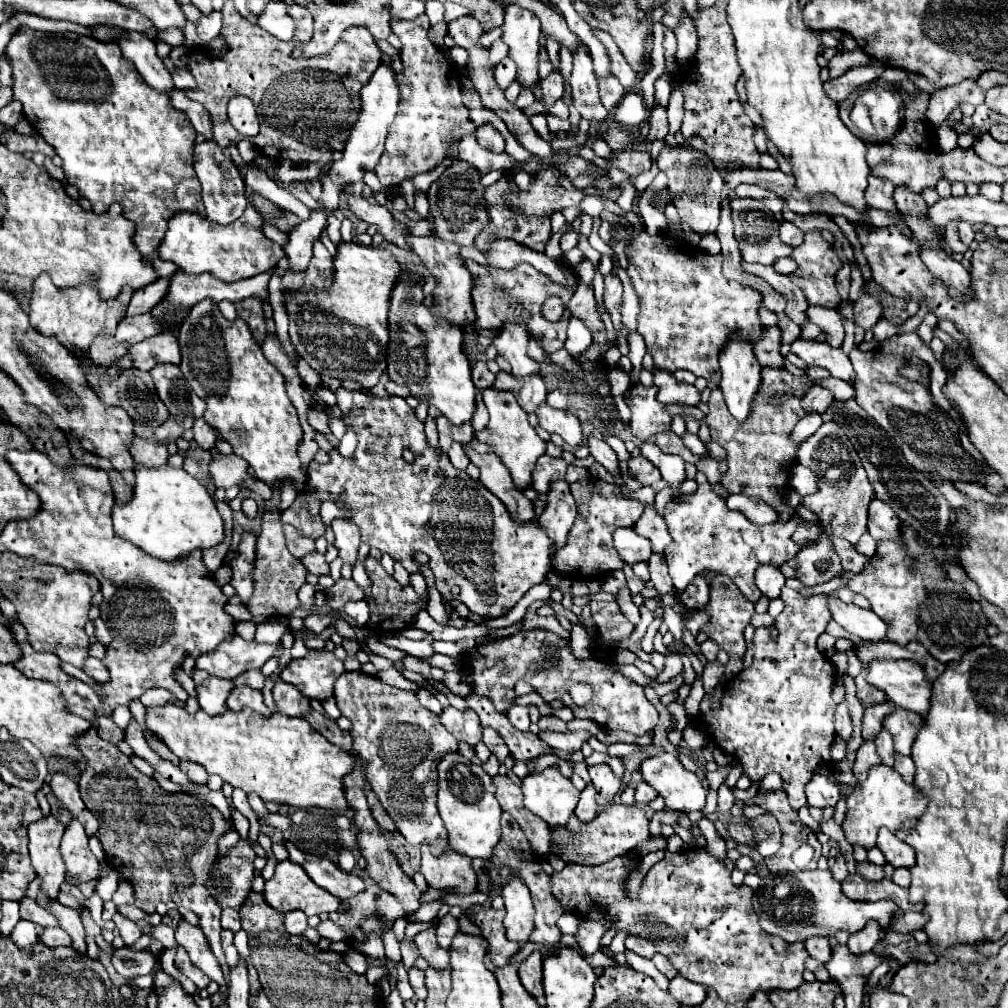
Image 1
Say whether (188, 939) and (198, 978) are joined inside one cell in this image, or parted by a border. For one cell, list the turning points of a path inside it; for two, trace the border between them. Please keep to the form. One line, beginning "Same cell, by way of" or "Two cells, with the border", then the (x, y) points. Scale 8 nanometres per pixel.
Two cells, with the border (178, 946), (183, 947), (187, 951), (193, 965), (196, 965), (205, 973), (210, 981)

